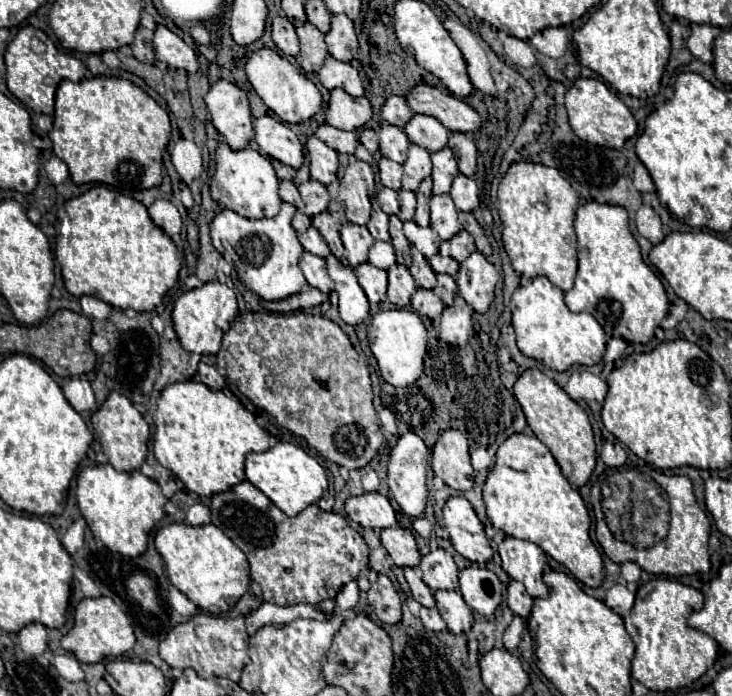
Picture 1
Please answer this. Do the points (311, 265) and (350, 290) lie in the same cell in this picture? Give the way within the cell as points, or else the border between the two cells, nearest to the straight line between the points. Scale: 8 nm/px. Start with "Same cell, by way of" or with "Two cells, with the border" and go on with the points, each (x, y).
Two cells, with the border (325, 259), (328, 274), (330, 275), (330, 278), (332, 278), (335, 284), (334, 291)

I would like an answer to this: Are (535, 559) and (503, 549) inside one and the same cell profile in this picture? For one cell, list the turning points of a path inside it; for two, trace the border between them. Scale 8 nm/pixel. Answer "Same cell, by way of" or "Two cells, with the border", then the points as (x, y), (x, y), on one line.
Same cell, by way of (530, 551), (516, 542)

